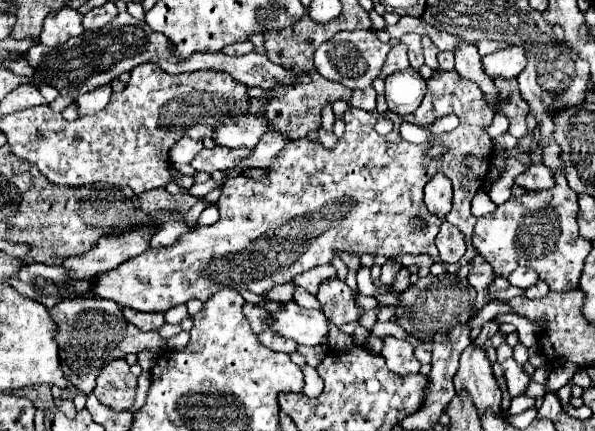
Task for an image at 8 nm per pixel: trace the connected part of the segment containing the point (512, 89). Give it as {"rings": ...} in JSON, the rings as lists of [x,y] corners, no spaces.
{"rings":[[[512,78],[512,80],[496,80],[494,84],[498,86],[498,104],[500,104],[500,110],[510,118],[508,134],[512,134],[518,140],[524,138],[528,134],[528,126],[526,126],[528,106],[522,100],[522,96],[518,94],[518,82],[516,82],[516,78]]]}

